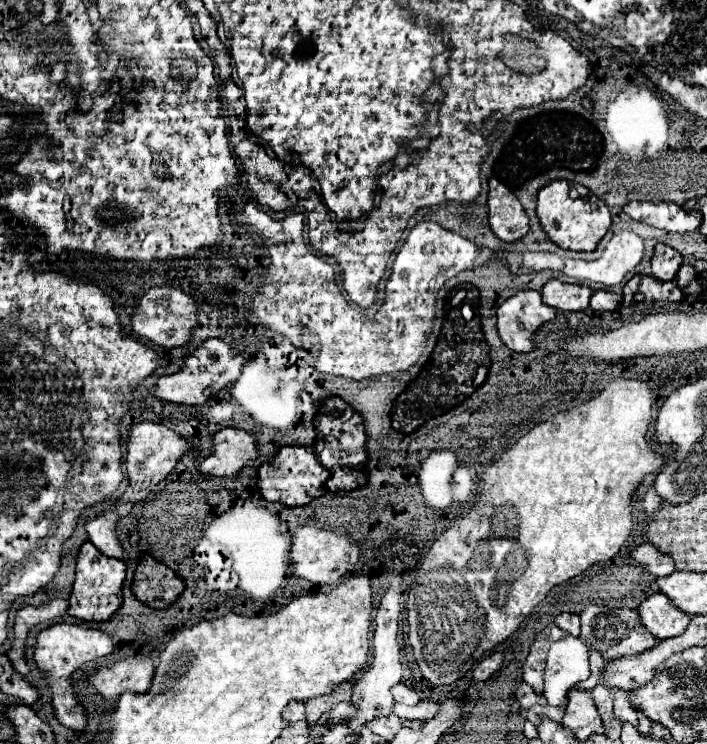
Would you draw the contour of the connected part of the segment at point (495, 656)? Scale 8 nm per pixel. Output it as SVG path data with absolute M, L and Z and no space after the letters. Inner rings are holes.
M490 653L488 657L484 657L476 669L474 669L474 679L476 681L488 681L500 667L502 667L504 657L500 653Z

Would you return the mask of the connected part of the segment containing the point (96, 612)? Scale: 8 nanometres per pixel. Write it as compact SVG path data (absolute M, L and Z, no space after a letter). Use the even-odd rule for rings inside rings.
M86 541L76 559L76 581L70 595L68 613L84 621L108 621L122 607L124 579L126 579L124 561L102 555L90 541Z

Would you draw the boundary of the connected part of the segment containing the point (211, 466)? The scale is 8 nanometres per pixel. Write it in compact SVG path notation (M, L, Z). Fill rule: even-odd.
M226 427L214 437L216 451L200 459L198 467L204 475L236 475L246 467L248 461L258 457L258 441L252 433L242 429Z

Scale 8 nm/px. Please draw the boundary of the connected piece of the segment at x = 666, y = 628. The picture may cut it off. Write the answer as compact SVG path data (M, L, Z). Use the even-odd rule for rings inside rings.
M656 593L640 605L640 619L660 641L678 637L690 623L690 615L680 611L664 593Z

